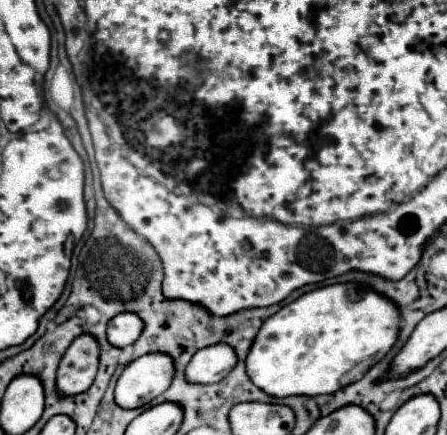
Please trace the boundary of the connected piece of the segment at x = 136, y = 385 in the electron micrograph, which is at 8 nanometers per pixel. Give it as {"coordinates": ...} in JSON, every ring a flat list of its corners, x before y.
{"coordinates":[[147,353,125,367,115,387,115,403,135,409,161,395,175,377,175,361,167,353]]}

